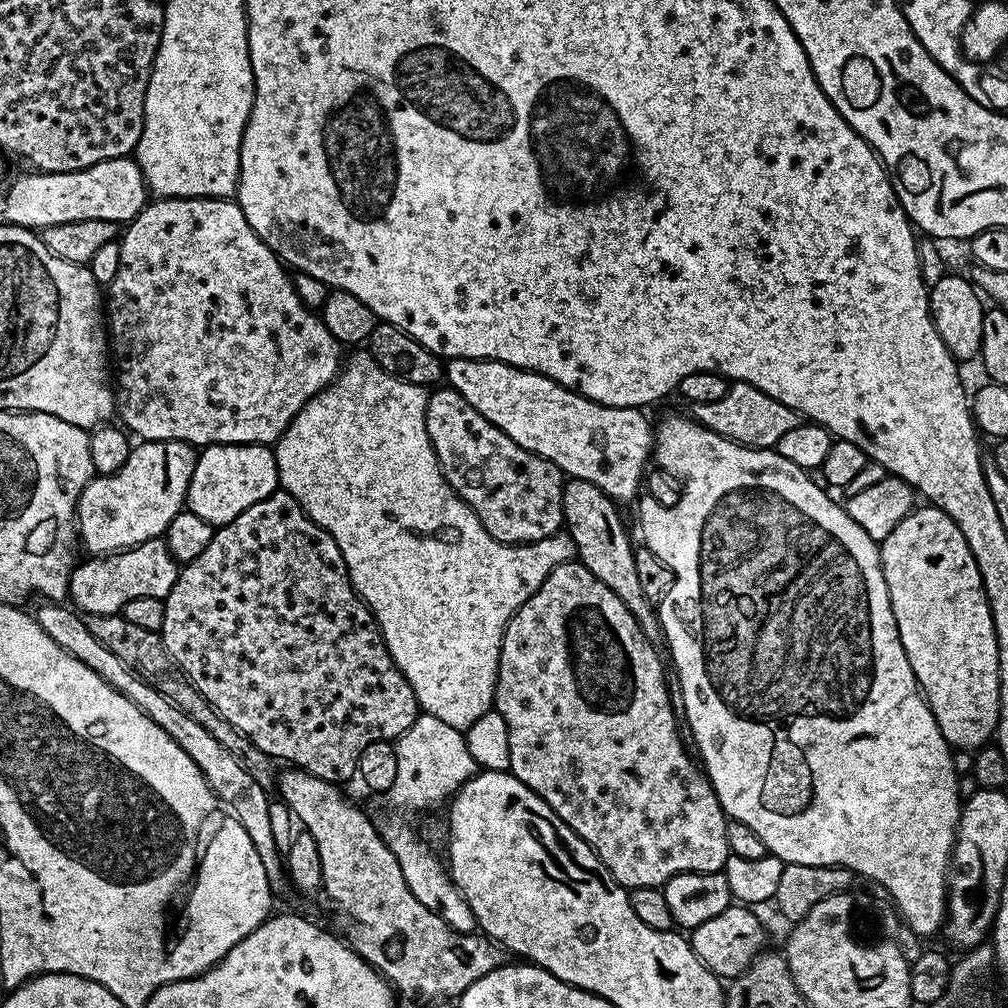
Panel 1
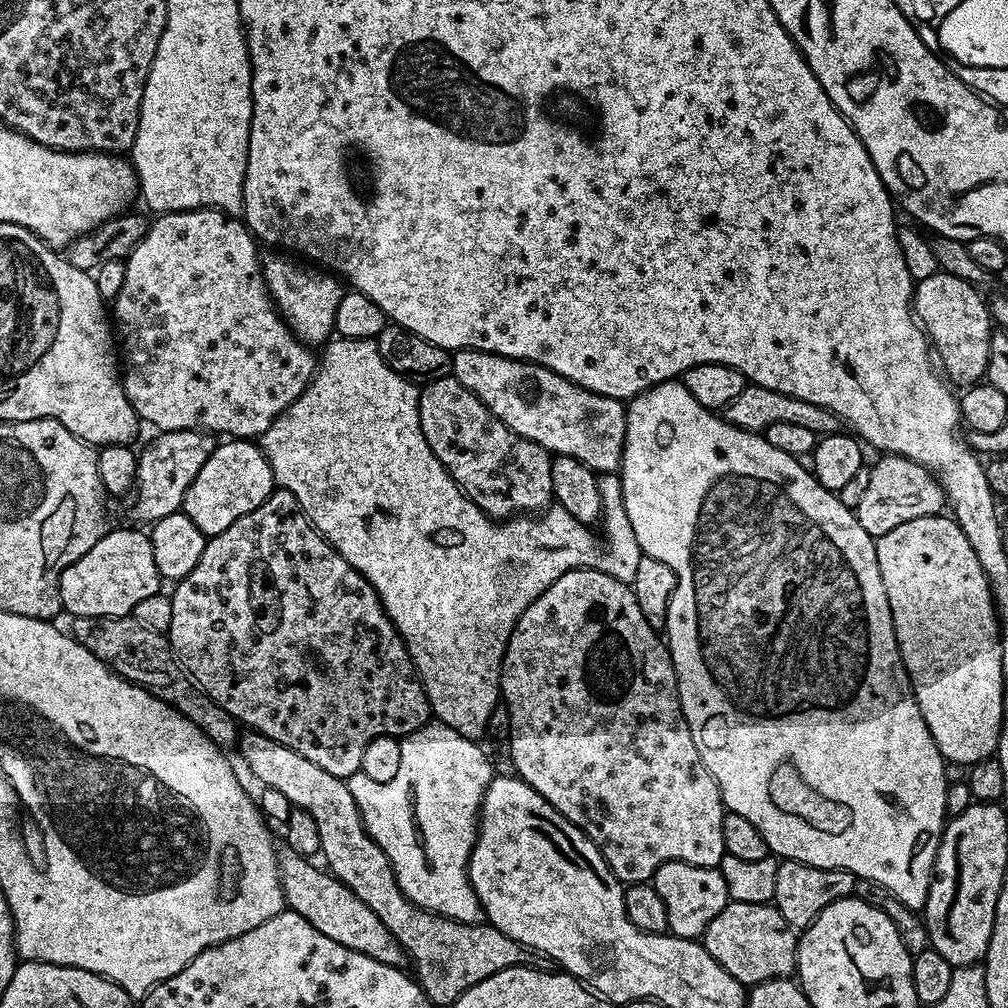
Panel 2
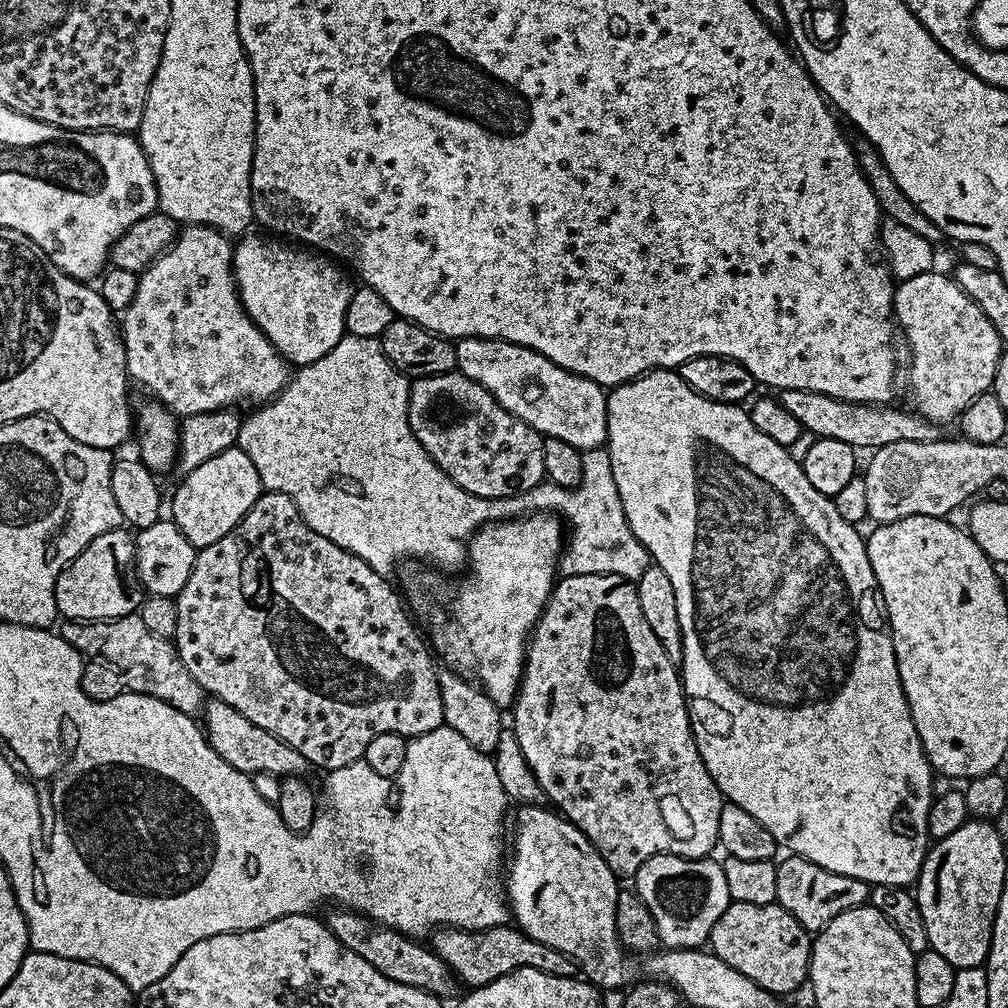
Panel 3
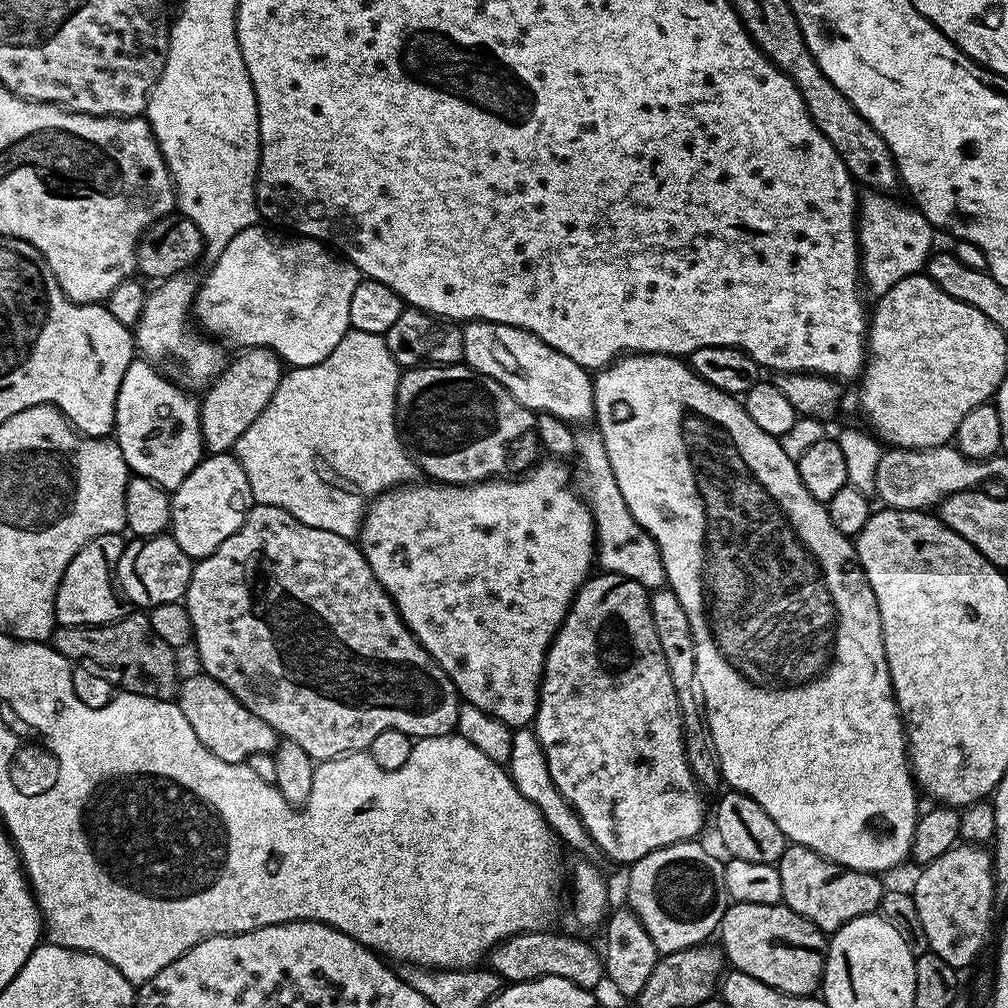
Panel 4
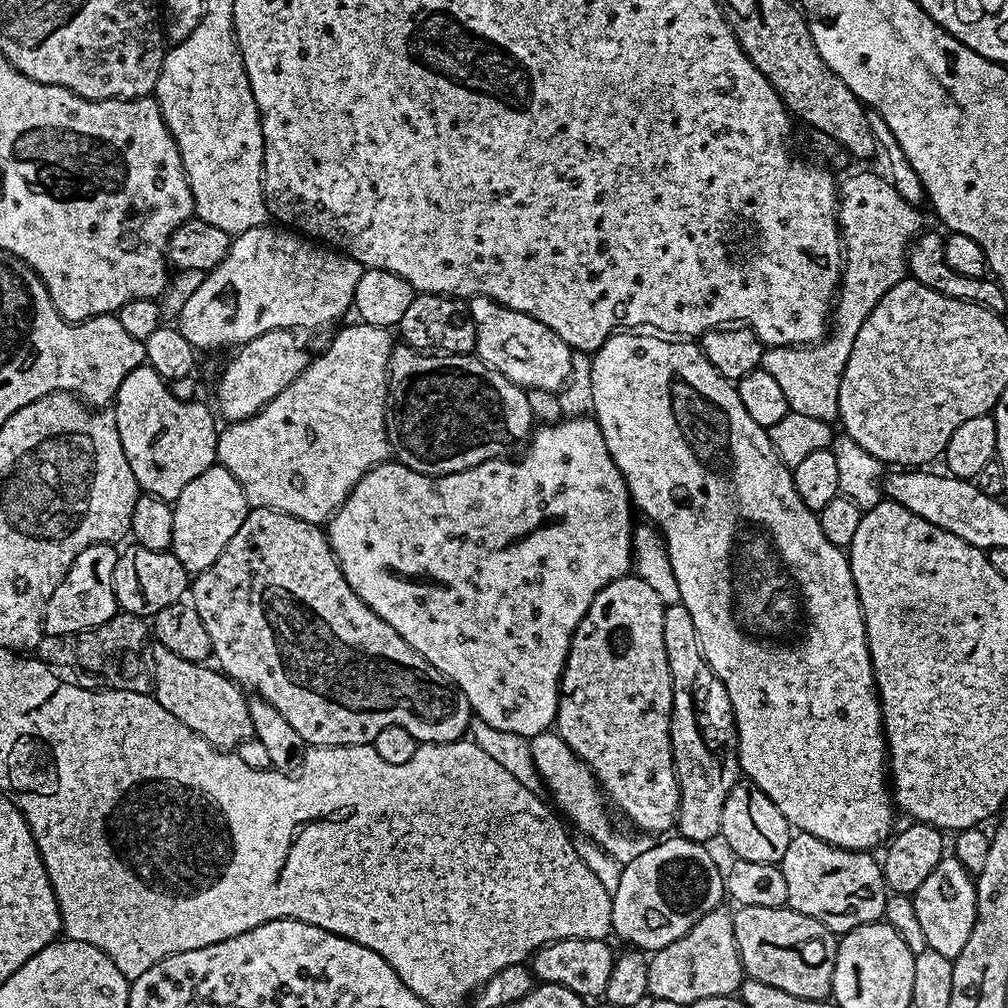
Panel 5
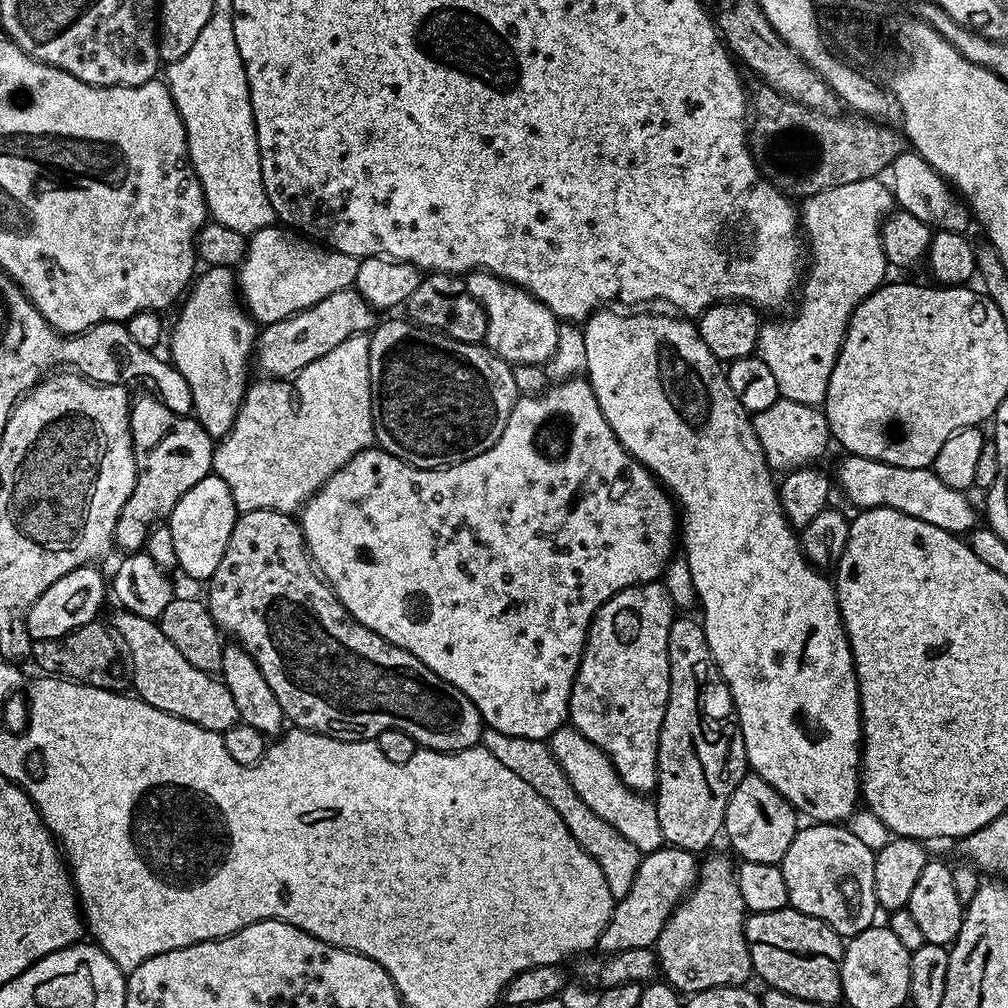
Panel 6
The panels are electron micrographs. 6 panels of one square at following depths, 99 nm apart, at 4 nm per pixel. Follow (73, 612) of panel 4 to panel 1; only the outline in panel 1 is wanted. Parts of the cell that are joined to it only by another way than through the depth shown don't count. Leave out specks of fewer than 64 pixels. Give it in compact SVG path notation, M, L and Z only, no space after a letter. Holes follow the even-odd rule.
M163 539L147 540L111 554L93 555L85 564L77 563L68 577L68 594L81 613L120 614L126 602L134 602L134 598L163 600L174 586L177 571L178 562Z

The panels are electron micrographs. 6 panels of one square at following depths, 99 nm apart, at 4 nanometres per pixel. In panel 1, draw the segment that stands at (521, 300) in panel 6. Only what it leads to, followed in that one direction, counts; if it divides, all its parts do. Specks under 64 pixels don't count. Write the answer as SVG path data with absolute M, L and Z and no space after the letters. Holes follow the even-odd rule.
M454 358L446 364L446 384L453 388L482 418L486 418L498 430L502 430L518 446L554 462L565 477L574 480L594 482L609 498L617 502L637 499L641 491L640 479L644 476L644 467L650 464L654 452L654 428L639 408L615 408L594 402L577 392L563 388L548 376L537 372L528 372L525 368L515 368L497 360L475 360L474 358Z

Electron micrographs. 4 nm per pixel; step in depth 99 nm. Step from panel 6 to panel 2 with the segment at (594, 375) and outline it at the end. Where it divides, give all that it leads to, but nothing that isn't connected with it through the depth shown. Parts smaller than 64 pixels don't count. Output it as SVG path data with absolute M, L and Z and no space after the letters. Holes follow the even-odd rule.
M679 379L656 384L653 388L648 388L642 394L635 396L633 400L627 401L624 417L626 418L626 434L624 435L624 453L620 459L618 475L622 486L622 498L626 502L626 518L630 518L630 526L634 526L634 538L638 538L641 553L650 558L658 558L658 562L666 562L666 566L670 566L670 570L674 570L676 575L676 589L670 598L666 621L666 633L668 632L666 647L672 656L672 665L676 671L676 692L680 695L680 709L690 726L694 746L698 746L698 754L702 758L706 770L710 770L714 782L720 787L720 796L724 799L725 809L734 814L742 814L742 818L746 818L746 822L754 822L758 834L762 834L771 855L786 860L797 860L815 868L844 868L847 872L853 872L861 880L873 880L876 884L882 885L884 889L898 897L906 907L913 910L923 909L926 894L930 890L930 882L932 881L932 867L936 861L938 846L948 816L946 794L949 784L944 773L945 758L938 750L938 746L926 726L926 718L922 718L922 710L918 710L918 702L914 698L912 683L900 657L890 602L886 598L886 586L882 582L882 574L878 570L876 540L870 534L866 534L866 530L862 530L862 522L858 522L855 511L847 508L840 501L837 493L826 490L815 476L802 470L802 466L798 466L796 457L782 454L782 450L770 446L770 442L766 442L766 438L759 431L748 431L745 428L734 426L730 421L724 419L723 415L702 406L702 402L698 402L698 398L694 398L694 394L690 394L690 390L686 390L686 386Z

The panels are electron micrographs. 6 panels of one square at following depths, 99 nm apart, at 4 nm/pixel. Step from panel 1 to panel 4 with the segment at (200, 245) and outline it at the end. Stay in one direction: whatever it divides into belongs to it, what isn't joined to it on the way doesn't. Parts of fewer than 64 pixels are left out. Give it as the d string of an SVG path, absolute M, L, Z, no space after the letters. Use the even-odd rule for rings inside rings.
M179 274L161 280L153 287L156 289L148 292L146 306L142 306L142 318L138 318L134 325L134 348L147 361L168 359L180 364L181 374L194 387L203 389L224 373L226 359L224 360L224 352L215 339L201 334L195 327L184 328L184 323L190 320L190 309L198 289L198 280L190 275L192 274Z

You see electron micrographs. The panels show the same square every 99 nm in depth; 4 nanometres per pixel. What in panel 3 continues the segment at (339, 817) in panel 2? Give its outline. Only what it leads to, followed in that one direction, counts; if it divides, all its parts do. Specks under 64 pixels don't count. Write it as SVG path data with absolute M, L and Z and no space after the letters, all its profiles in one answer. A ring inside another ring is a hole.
M212 698L205 703L202 727L207 735L208 745L216 751L218 758L230 762L234 770L249 774L261 772L281 778L285 776L300 778L305 775L304 771L309 771L308 760L302 758L302 754L298 754L294 746L286 746L286 742L274 738L270 730L262 730L262 726L254 726L250 718L242 718L242 714L238 714L234 706L226 706L226 702ZM503 924L481 932L467 932L464 928L437 928L431 933L430 947L438 959L452 971L461 985L469 989L481 988L519 968L542 970L555 976L576 976L576 961L566 954L530 938L515 926Z

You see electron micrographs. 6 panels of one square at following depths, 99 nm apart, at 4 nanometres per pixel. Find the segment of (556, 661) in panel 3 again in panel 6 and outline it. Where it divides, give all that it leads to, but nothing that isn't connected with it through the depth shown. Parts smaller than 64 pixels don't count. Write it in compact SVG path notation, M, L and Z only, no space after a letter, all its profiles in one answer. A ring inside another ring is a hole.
M660 582L635 584L632 588L623 588L619 594L608 599L596 612L596 617L592 619L592 624L588 627L588 637L584 643L584 653L580 659L578 674L574 678L574 686L572 687L570 702L568 703L568 720L571 727L577 728L582 734L586 734L586 738L590 738L590 742L594 742L594 746L602 749L610 758L612 765L616 767L616 772L622 778L622 782L627 788L633 788L635 792L641 794L652 794L656 791L656 779L658 778L658 738L662 730L662 722L664 721L666 706L668 705L668 695L670 694L668 639L670 638L670 626L677 615L678 609L672 603L668 589Z

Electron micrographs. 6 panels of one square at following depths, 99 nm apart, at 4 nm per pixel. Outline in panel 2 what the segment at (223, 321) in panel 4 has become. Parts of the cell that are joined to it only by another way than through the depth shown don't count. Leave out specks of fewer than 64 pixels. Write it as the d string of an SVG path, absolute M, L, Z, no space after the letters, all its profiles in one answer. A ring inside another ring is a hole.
M272 258L269 262L267 259L262 271L269 292L272 293L273 303L287 321L288 327L296 334L297 339L310 346L318 346L325 343L333 333L344 288L335 275L313 269L297 268L286 258Z

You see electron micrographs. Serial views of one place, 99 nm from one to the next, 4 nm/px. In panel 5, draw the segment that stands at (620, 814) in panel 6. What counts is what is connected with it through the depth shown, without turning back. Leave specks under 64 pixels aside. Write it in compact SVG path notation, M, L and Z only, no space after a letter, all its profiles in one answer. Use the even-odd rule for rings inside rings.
M549 730L533 736L529 739L528 745L530 746L530 758L534 758L534 766L538 770L540 777L544 780L545 789L549 793L552 791L553 802L564 811L565 818L576 827L575 831L579 835L590 838L598 846L602 846L602 850L613 854L621 854L620 852L635 854L652 848L654 840L651 835L632 834L636 836L627 836L624 832L615 832L612 829L612 820L608 817L609 809L606 807L606 797L600 790L600 783L596 780L596 773L593 772L592 767L586 761L578 758L578 754L574 754L574 750L570 750L570 746L566 746L566 742L557 732Z

